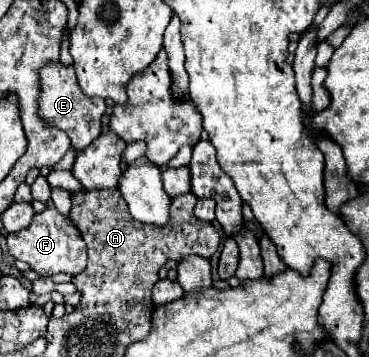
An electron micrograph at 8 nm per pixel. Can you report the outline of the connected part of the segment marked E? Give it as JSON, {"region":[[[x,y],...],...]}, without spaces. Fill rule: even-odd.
{"region":[[[50,64],[50,66],[44,66],[42,68],[42,74],[40,74],[40,82],[42,82],[42,98],[40,98],[40,112],[42,112],[42,118],[64,130],[70,140],[72,140],[72,148],[76,152],[84,150],[90,146],[90,142],[94,138],[100,136],[102,132],[102,114],[106,110],[106,104],[102,98],[90,98],[86,94],[82,94],[78,82],[76,82],[76,74],[74,74],[74,68],[66,68],[62,64]]]}

